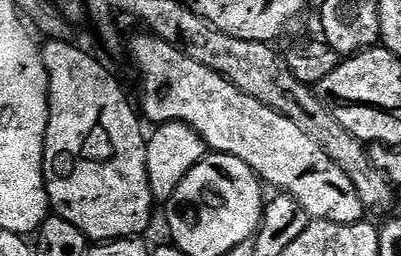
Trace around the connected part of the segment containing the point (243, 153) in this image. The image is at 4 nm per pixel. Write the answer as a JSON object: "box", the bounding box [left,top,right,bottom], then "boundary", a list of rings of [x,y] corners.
{"box":[133,33,367,223],"boundary":[[[142,33],[133,39],[133,59],[139,70],[145,74],[145,88],[141,91],[141,107],[145,110],[144,118],[150,119],[150,124],[186,123],[197,131],[199,137],[210,152],[239,157],[248,165],[262,184],[269,183],[278,192],[290,195],[298,208],[310,220],[326,219],[336,223],[359,223],[366,218],[367,210],[359,199],[355,185],[347,177],[339,165],[327,155],[319,144],[311,137],[307,137],[287,117],[281,116],[275,109],[260,104],[254,97],[240,92],[229,80],[225,80],[219,73],[207,69],[206,65],[197,64],[177,48],[173,48],[165,40],[161,40],[152,33]]]}

